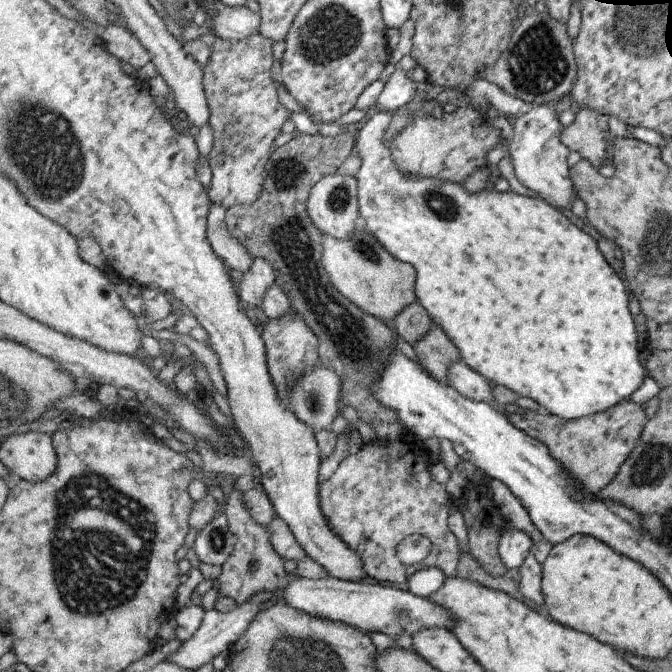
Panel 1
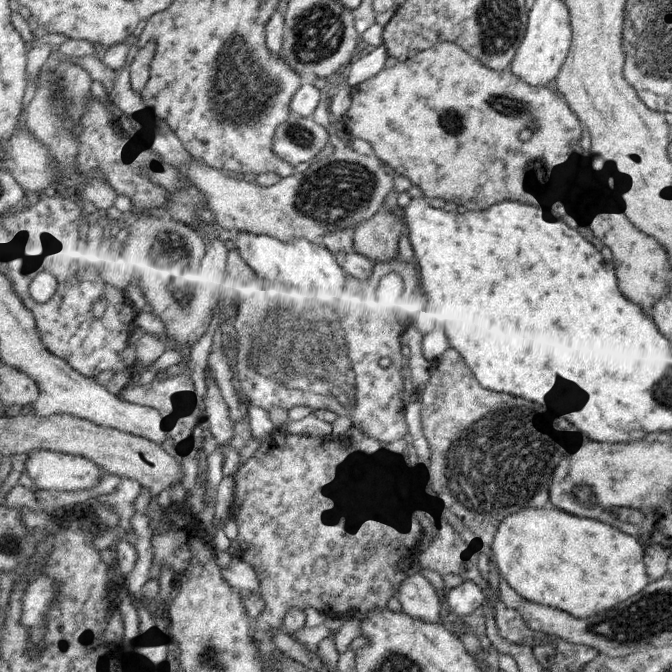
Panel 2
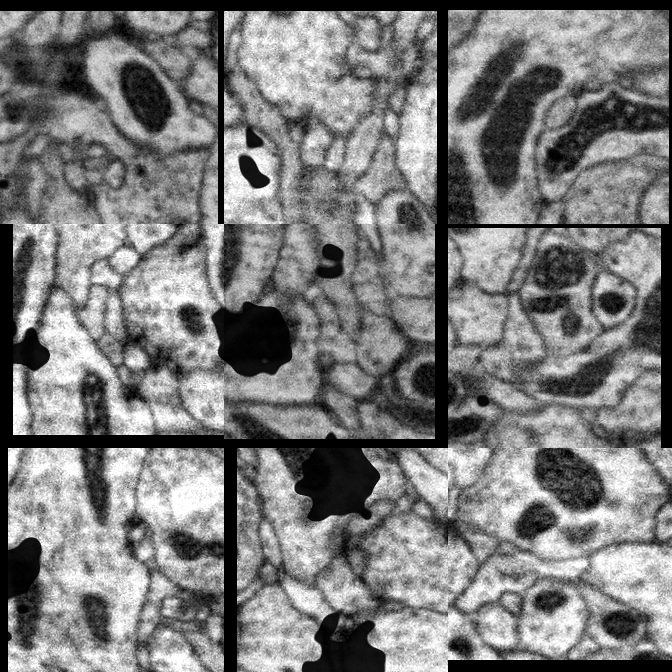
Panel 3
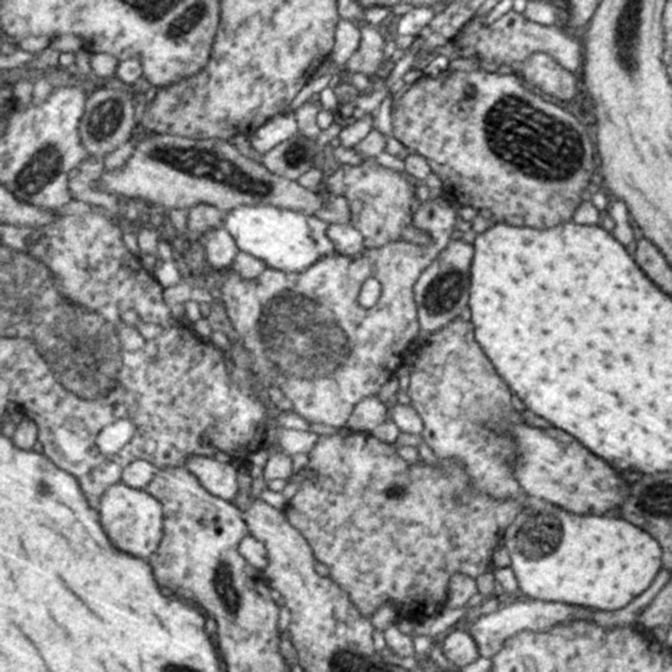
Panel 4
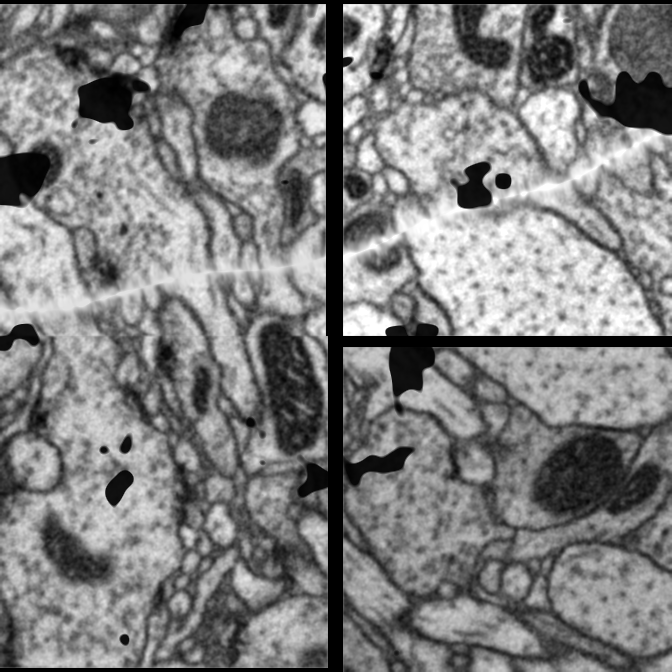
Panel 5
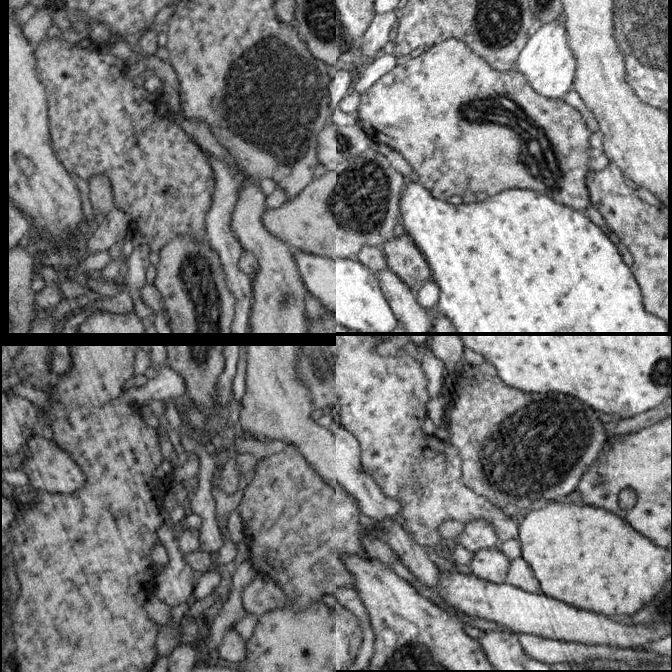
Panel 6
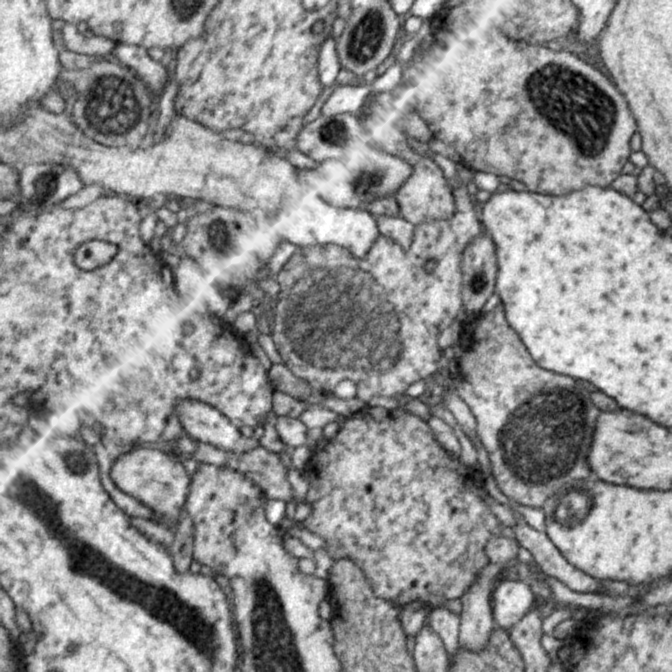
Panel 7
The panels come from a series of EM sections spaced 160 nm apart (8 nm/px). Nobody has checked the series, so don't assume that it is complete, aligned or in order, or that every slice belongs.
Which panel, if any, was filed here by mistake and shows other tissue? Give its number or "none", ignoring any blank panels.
3

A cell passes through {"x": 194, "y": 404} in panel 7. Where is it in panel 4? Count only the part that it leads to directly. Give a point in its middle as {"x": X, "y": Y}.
{"x": 221, "y": 479}

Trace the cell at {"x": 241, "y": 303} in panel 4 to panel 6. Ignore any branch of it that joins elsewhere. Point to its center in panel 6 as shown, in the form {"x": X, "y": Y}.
{"x": 383, "y": 397}

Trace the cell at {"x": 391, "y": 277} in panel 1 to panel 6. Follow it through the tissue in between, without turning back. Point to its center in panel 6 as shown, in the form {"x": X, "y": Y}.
{"x": 336, "y": 211}

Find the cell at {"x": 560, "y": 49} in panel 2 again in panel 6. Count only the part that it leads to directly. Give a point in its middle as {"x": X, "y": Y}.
{"x": 547, "y": 65}

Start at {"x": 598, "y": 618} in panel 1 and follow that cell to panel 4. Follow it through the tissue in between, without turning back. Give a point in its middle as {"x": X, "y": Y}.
{"x": 601, "y": 563}

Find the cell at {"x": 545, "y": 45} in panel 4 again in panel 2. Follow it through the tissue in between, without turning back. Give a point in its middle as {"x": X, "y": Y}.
{"x": 447, "y": 2}

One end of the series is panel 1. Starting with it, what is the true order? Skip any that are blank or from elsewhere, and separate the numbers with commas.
1, 5, 6, 2, 7, 4

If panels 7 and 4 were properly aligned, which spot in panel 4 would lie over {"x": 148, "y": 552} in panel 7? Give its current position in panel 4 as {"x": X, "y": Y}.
{"x": 113, "y": 582}

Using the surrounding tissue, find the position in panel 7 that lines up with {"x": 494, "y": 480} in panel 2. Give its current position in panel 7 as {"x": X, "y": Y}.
{"x": 550, "y": 460}

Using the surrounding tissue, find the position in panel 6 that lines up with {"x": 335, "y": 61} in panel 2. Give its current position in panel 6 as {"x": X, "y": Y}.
{"x": 347, "y": 55}

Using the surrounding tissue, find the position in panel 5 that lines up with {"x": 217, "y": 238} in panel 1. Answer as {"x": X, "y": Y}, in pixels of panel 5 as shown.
{"x": 202, "y": 243}

